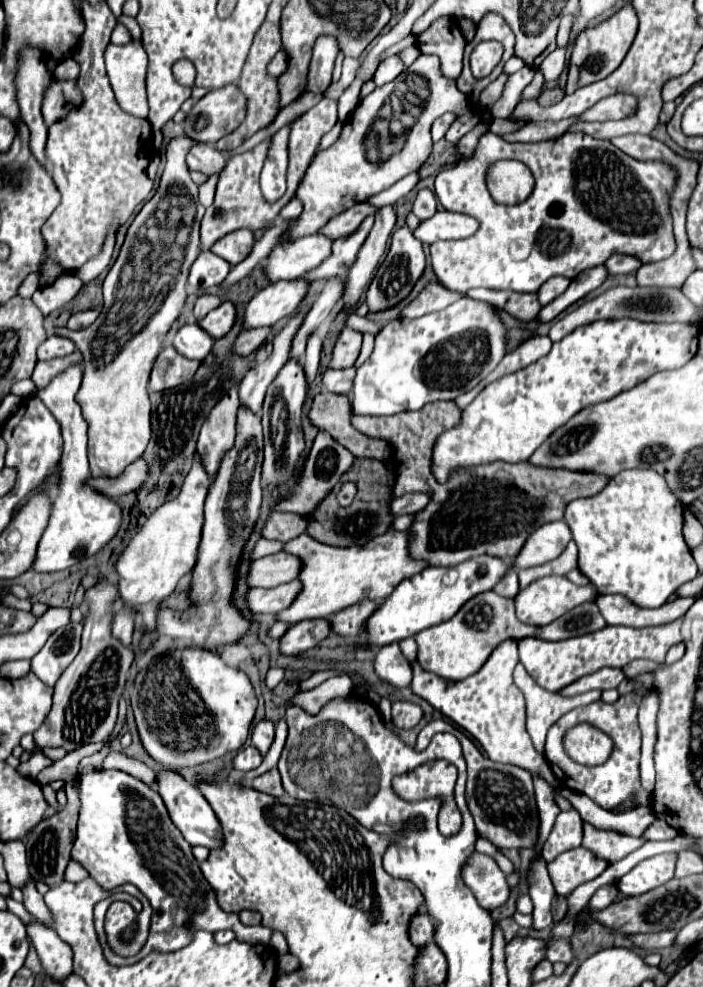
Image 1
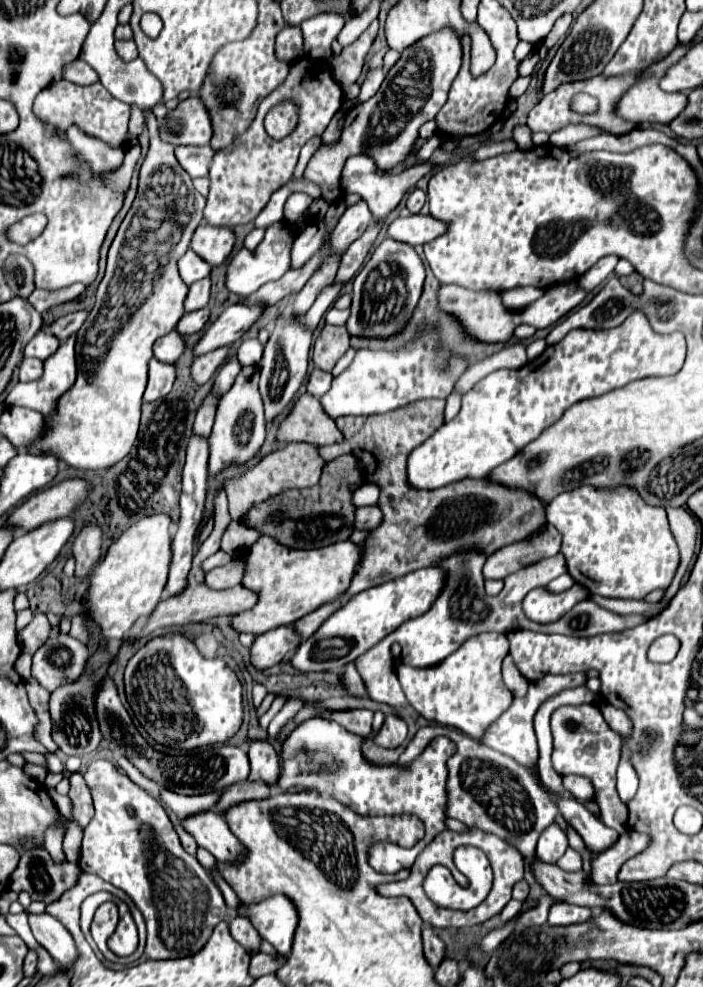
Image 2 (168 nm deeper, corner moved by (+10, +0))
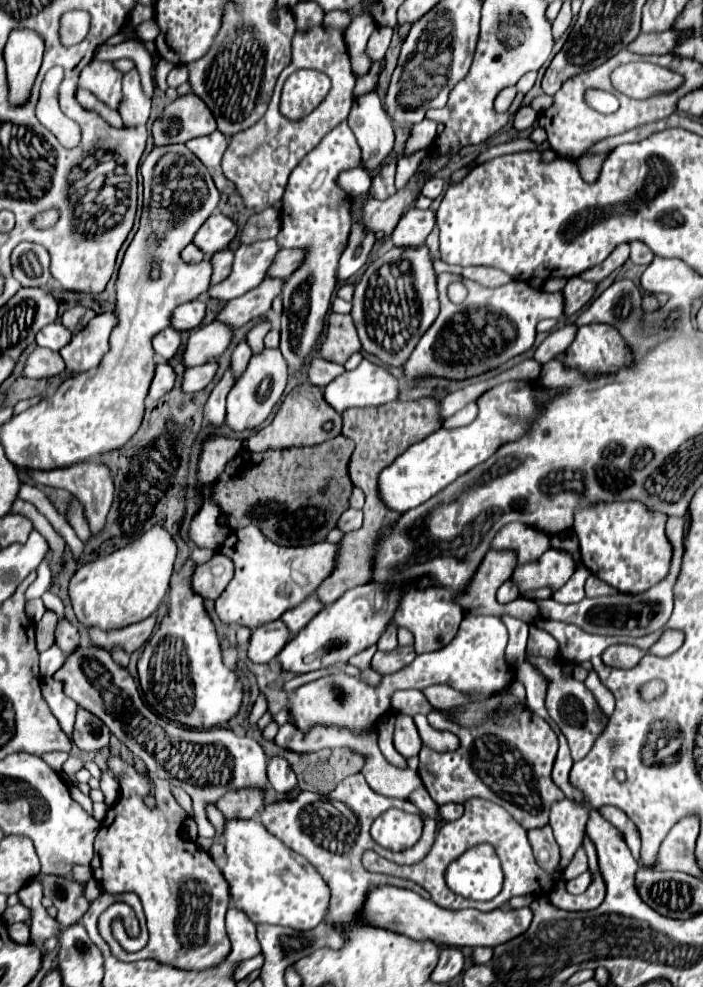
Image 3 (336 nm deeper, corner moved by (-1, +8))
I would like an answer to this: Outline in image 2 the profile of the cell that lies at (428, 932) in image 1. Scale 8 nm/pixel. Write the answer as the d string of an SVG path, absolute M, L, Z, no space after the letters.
M423 927L423 953L431 967L437 967L443 959L443 941L435 935L431 927Z

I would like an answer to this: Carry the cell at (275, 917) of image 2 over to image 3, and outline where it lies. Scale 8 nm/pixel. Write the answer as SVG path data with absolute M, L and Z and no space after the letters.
M260 819L226 821L224 843L228 863L222 869L222 875L230 885L234 907L244 911L250 921L256 925L286 925L309 931L326 917L330 889L322 875L302 855L294 853L278 837L266 831Z

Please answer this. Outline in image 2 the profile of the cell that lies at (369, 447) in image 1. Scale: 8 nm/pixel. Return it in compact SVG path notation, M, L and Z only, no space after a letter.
M305 393L299 397L293 411L281 423L279 441L285 441L285 443L307 441L321 447L321 445L341 443L343 433L337 429L335 421L325 415L319 399Z

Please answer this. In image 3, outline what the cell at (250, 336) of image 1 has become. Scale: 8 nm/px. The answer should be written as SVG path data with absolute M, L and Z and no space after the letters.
M212 361L212 363L206 363L206 365L202 365L202 367L186 369L180 389L182 389L184 393L202 391L202 389L212 381L212 377L216 375L216 369L218 369L218 365L216 365L214 361Z

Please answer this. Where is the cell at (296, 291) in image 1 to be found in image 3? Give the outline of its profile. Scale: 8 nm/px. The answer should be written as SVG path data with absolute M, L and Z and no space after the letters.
M210 323L204 327L198 327L196 331L192 331L184 355L182 355L182 365L188 367L198 367L204 365L208 361L216 361L224 349L228 347L232 335L232 331L226 325L220 323Z

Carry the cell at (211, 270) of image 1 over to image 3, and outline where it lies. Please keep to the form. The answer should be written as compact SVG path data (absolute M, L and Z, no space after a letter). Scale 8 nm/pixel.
M190 243L190 245L186 245L184 249L182 249L182 259L186 261L186 263L198 263L198 261L202 261L204 259L204 253L194 245L194 243Z

